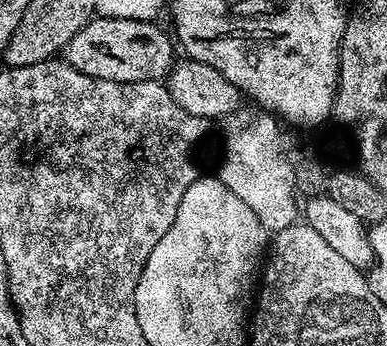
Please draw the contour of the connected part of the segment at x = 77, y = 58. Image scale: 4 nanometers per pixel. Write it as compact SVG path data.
M95 17L87 25L83 25L83 29L79 29L79 33L71 37L71 41L67 41L63 52L64 62L79 69L79 73L87 73L87 77L99 77L103 81L151 83L164 80L173 69L175 43L157 25L153 21Z

